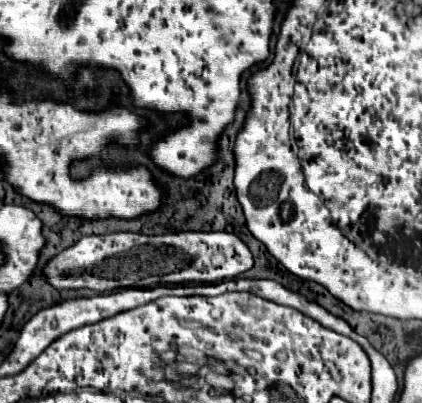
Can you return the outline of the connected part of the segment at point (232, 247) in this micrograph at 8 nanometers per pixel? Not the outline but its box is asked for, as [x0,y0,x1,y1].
[44,232,254,292]

